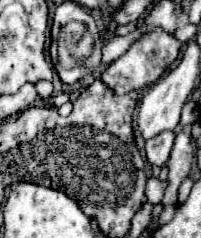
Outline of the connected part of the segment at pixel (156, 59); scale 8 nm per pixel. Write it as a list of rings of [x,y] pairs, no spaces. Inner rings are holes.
[[[157,29],[151,31],[149,35],[143,35],[137,43],[133,43],[127,49],[127,53],[123,53],[117,61],[113,61],[103,73],[101,73],[101,81],[115,93],[115,95],[125,95],[129,91],[137,91],[143,87],[153,85],[177,59],[179,49],[181,49],[181,41],[177,41],[173,35]]]

